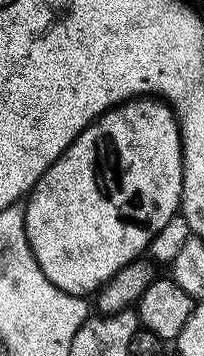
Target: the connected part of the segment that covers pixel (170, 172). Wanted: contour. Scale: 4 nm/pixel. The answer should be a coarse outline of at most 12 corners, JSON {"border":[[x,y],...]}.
{"border":[[157,96],[96,118],[24,227],[60,291],[97,294],[179,212]]}

